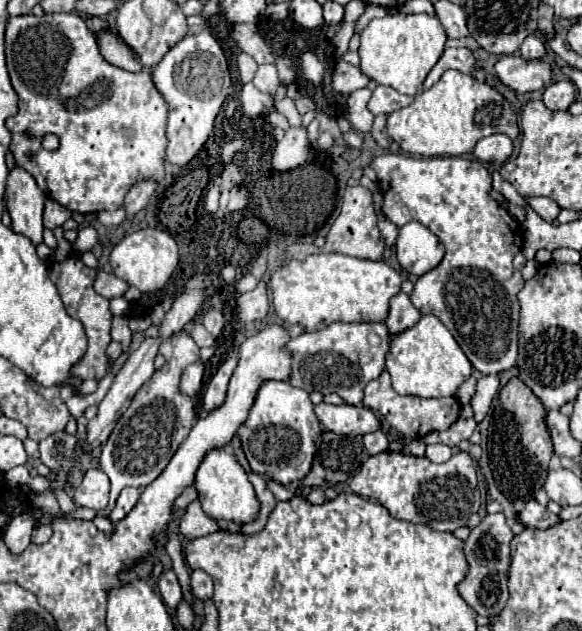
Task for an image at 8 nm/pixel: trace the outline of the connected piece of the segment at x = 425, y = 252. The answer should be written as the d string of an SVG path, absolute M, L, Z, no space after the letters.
M412 221L400 229L396 255L402 269L406 269L410 275L420 277L432 271L442 261L444 247L430 229L426 229L418 221Z

